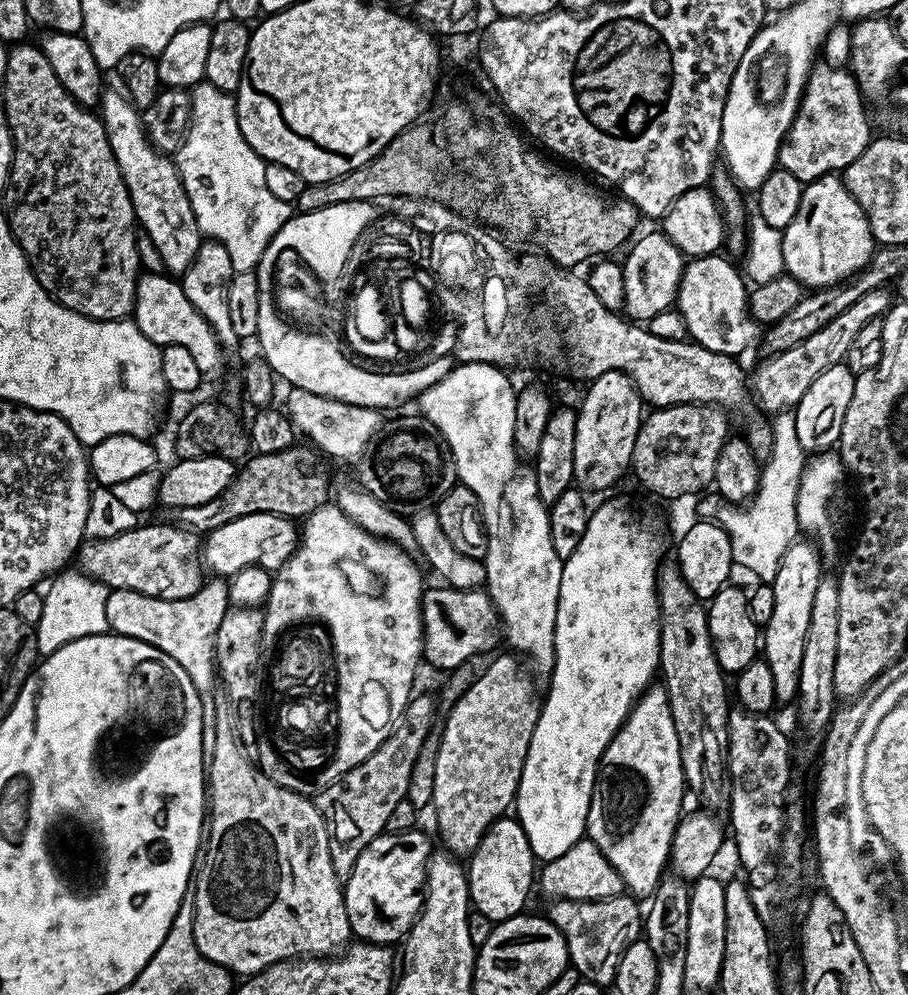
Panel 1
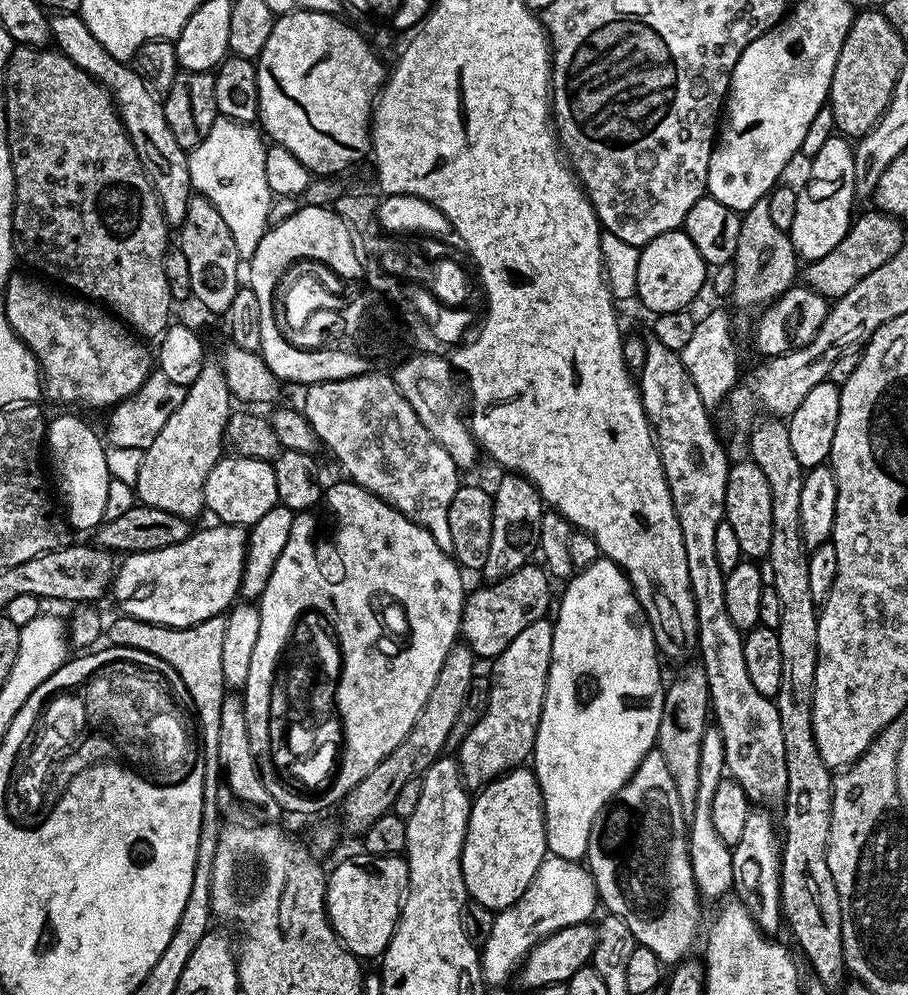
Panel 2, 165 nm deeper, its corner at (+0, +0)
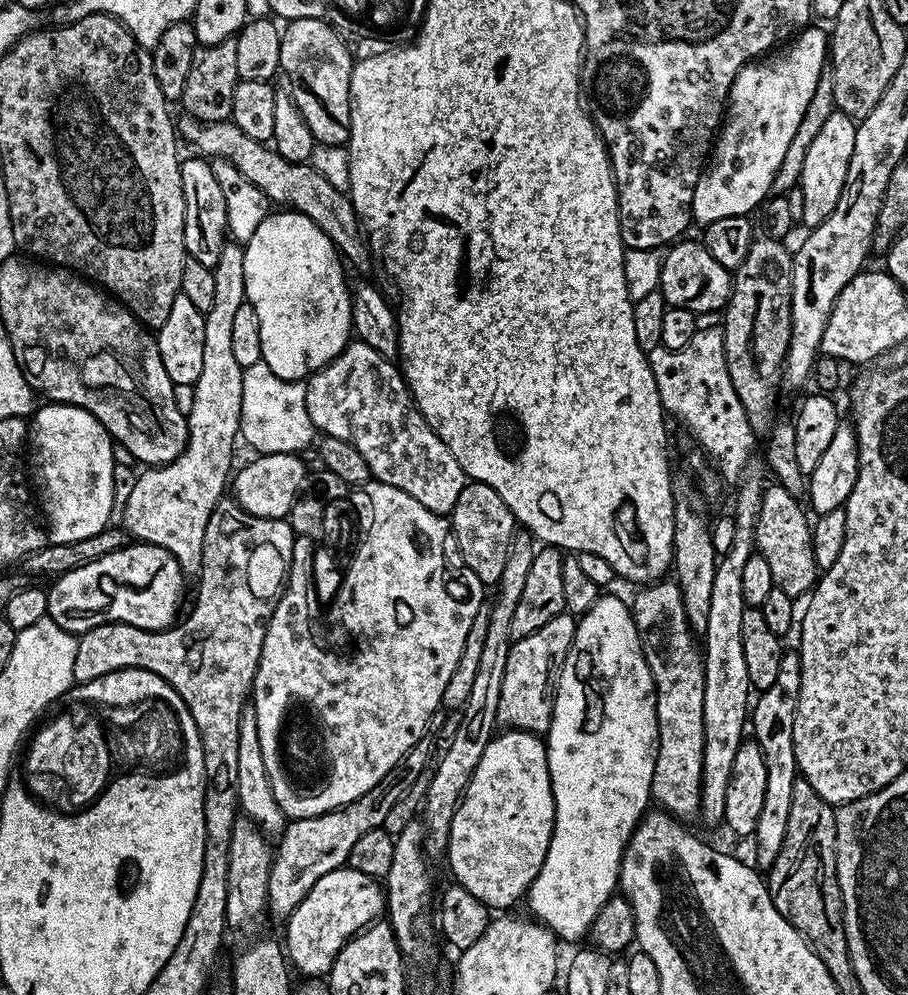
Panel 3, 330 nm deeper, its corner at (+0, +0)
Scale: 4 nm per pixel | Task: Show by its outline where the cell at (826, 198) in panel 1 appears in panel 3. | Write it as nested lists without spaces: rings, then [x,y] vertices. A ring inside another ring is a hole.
[[[837,110],[822,126],[821,132],[814,138],[810,150],[806,154],[806,163],[802,165],[799,186],[803,195],[802,224],[805,229],[818,227],[830,214],[834,214],[834,206],[838,206],[838,198],[842,198],[842,186],[846,186],[846,170],[850,170],[850,154],[854,154],[854,138],[857,121],[851,116]]]

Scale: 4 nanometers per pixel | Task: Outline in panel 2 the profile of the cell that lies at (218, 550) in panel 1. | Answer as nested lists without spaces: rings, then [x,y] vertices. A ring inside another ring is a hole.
[[[239,524],[213,525],[201,532],[193,531],[174,546],[125,555],[119,561],[110,589],[110,596],[120,603],[119,611],[167,628],[189,628],[227,613],[237,599],[244,577],[248,532]]]

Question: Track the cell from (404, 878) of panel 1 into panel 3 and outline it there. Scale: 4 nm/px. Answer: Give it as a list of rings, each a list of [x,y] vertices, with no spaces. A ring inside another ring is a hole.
[[[347,866],[330,870],[330,874],[322,874],[322,878],[314,882],[310,894],[302,898],[286,921],[286,956],[291,967],[295,971],[297,968],[304,976],[312,976],[308,978],[323,977],[332,969],[334,958],[344,943],[381,919],[385,908],[386,892],[379,879]]]

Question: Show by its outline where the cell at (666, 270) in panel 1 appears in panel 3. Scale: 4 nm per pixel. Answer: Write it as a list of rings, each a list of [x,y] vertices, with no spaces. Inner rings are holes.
[[[684,238],[673,243],[665,251],[658,290],[664,295],[664,301],[673,308],[688,308],[697,314],[719,313],[728,305],[732,293],[733,273],[718,262],[714,262],[714,258],[705,250],[703,243],[696,241],[695,244],[688,239]]]

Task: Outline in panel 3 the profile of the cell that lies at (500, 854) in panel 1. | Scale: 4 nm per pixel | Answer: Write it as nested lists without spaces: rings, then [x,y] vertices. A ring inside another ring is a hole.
[[[504,730],[493,735],[452,819],[446,853],[446,861],[452,867],[451,879],[470,890],[470,894],[474,894],[474,898],[478,898],[478,902],[490,910],[511,909],[508,907],[519,900],[521,903],[534,878],[538,878],[538,870],[542,870],[555,824],[556,803],[545,741],[537,733],[523,730]]]

